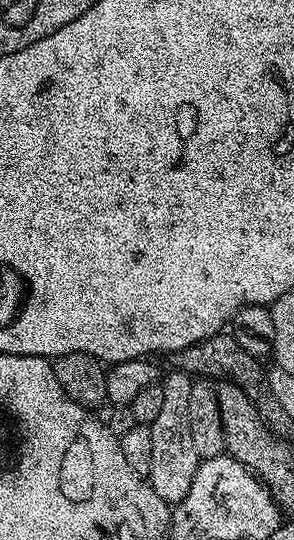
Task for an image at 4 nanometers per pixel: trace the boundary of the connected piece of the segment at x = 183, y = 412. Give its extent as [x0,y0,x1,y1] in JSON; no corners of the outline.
[145,369,201,504]

